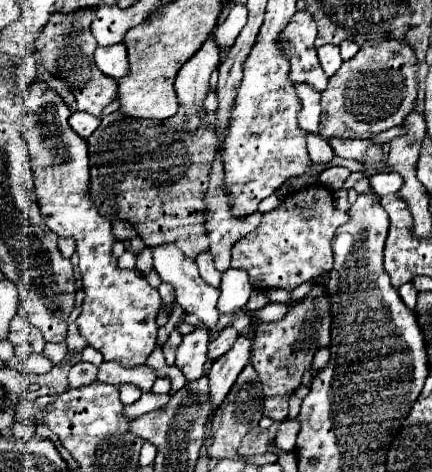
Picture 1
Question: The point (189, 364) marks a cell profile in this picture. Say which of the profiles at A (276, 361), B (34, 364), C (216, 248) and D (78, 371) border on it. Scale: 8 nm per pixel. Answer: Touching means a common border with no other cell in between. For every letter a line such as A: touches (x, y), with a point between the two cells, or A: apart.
A: apart
B: apart
C: apart
D: apart

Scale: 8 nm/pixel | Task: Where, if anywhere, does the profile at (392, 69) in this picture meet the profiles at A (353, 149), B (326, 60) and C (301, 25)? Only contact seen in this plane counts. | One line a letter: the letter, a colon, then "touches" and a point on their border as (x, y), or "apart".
A: touches (349, 138)
B: touches (337, 70)
C: touches (327, 85)

